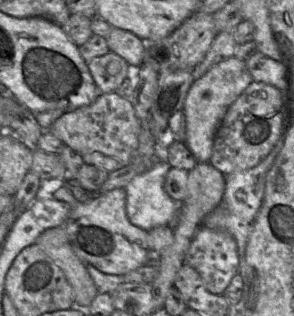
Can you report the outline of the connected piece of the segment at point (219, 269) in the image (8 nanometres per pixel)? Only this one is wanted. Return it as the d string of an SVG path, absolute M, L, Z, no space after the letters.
M201 226L185 256L185 264L193 267L201 276L207 290L222 295L232 278L239 273L240 259L234 237L225 231L217 231Z

